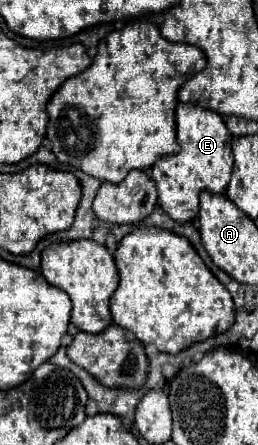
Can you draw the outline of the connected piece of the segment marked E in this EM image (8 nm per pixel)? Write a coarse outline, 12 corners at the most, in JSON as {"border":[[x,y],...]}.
{"border":[[176,106],[178,154],[150,168],[176,222],[198,216],[202,190],[224,192],[232,136],[224,118]]}

